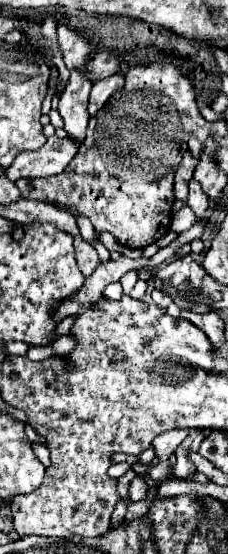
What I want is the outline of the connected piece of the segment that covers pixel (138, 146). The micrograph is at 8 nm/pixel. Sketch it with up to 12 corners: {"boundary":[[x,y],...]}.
{"boundary":[[172,64],[136,66],[58,176],[66,206],[126,248],[170,230],[174,142],[208,128]]}

